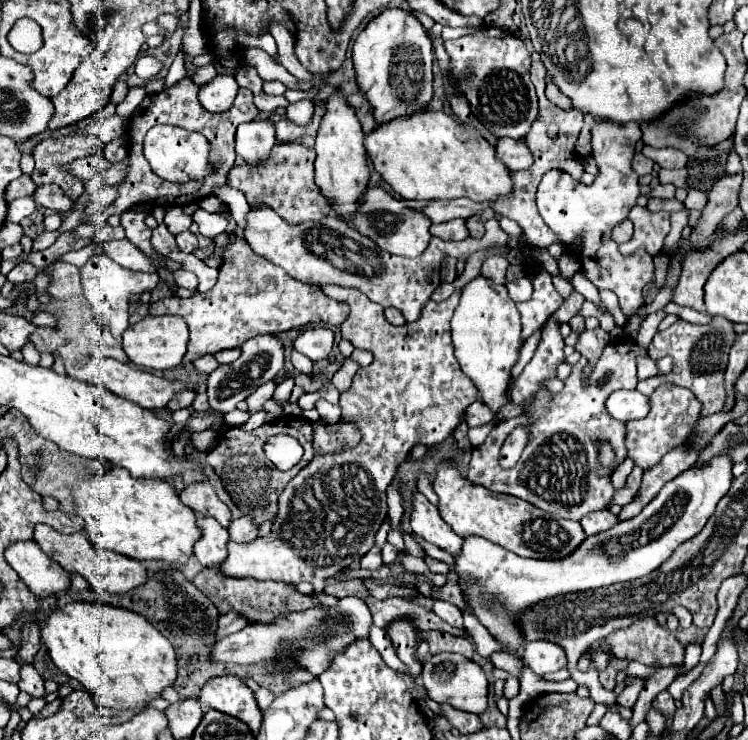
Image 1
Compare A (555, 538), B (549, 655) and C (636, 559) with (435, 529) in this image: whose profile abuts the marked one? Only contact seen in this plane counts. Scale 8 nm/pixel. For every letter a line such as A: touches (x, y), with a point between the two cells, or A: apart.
A: touches (448, 524)
B: apart
C: touches (460, 550)

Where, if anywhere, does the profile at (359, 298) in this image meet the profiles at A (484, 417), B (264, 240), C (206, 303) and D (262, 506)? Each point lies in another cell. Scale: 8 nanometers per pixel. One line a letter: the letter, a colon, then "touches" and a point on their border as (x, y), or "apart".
A: touches (467, 407)
B: touches (356, 289)
C: touches (336, 301)
D: touches (286, 484)

